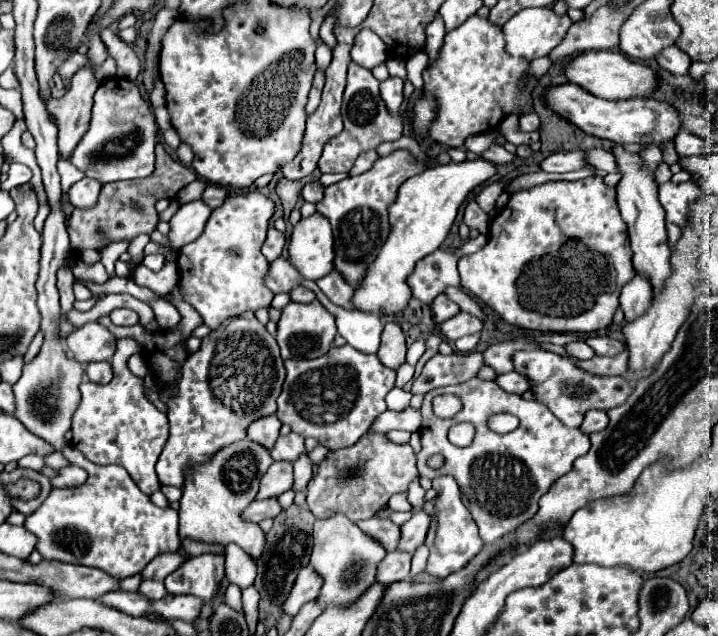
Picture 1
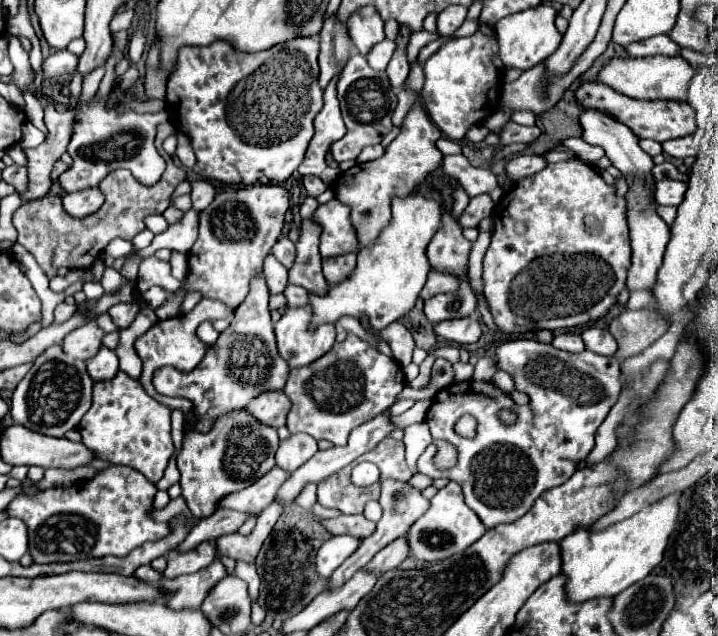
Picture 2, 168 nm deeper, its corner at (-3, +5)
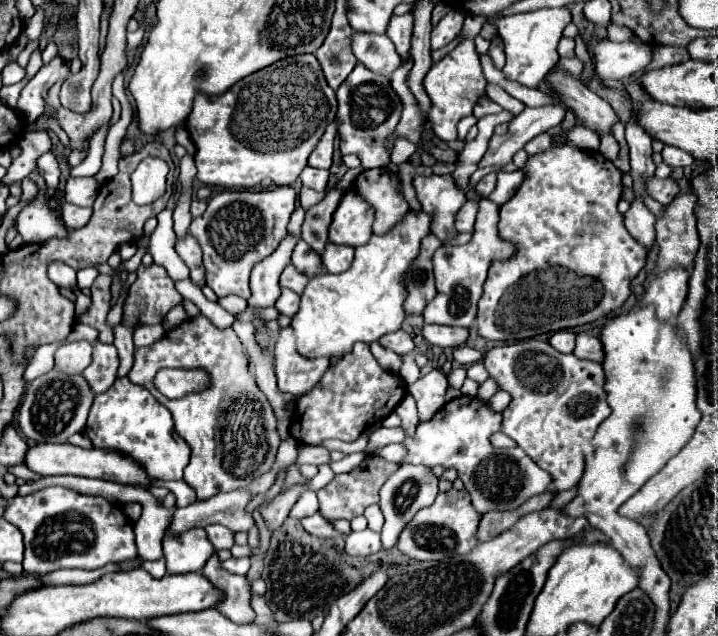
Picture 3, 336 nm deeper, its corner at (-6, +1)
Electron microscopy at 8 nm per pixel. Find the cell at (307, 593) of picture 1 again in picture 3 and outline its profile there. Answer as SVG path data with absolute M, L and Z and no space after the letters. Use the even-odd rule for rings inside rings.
M368 528L362 532L352 532L346 538L346 552L350 556L370 556L370 554L376 554L378 550L382 550L380 534L372 532Z

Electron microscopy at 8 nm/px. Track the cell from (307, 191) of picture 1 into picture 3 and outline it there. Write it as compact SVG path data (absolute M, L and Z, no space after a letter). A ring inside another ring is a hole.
M306 166L300 174L300 180L304 186L312 188L312 190L318 190L318 192L324 192L326 190L326 184L328 184L328 170L320 170L320 168L312 168L312 166Z

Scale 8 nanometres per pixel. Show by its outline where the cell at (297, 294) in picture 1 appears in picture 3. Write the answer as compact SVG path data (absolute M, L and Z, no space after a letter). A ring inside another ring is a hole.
M284 288L280 298L276 300L274 308L278 308L278 312L284 316L294 316L300 308L300 296L296 292L290 292L288 288Z

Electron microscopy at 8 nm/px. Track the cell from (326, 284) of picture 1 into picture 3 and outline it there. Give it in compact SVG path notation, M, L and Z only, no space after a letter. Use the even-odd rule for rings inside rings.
M328 242L326 244L326 250L322 254L322 260L324 260L324 266L328 272L346 272L354 260L354 248L352 246L338 246L338 244L332 244Z

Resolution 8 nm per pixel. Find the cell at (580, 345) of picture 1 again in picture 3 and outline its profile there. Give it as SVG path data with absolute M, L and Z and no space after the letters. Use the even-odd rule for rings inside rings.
M558 330L558 332L554 332L554 334L550 336L548 342L550 342L558 352L570 354L570 352L574 350L574 338L576 338L576 334L574 334L572 330Z

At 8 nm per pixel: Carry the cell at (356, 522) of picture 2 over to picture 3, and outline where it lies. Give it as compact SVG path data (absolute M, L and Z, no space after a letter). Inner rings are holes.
M318 512L312 514L312 516L306 516L300 520L302 528L311 535L319 538L336 538L342 536L342 533L337 531L333 526L330 526Z

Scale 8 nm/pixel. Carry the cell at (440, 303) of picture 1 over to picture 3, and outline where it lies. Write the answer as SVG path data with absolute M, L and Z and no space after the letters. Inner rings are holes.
M482 198L478 204L478 216L474 224L474 236L464 246L440 246L432 256L434 280L436 280L436 298L424 310L426 324L448 324L470 328L476 318L476 304L482 296L482 284L486 272L494 260L508 260L514 256L514 246L500 238L498 234L498 206Z

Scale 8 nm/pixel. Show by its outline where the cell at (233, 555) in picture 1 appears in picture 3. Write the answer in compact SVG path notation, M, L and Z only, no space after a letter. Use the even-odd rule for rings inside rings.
M210 524L204 528L208 534L208 540L216 550L230 550L234 546L234 534L220 524Z

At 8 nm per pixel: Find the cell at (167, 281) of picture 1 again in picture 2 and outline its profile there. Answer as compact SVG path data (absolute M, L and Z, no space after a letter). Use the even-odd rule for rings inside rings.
M147 258L139 264L139 276L137 276L137 292L143 294L151 286L161 286L167 290L177 290L181 286L181 280L173 278L169 262L157 260L157 258Z

